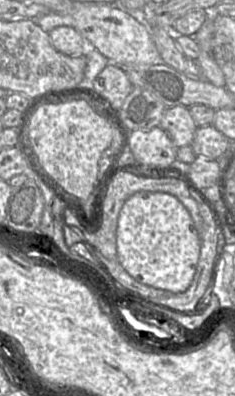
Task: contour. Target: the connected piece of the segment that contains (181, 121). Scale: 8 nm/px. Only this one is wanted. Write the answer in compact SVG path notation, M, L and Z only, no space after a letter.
M183 105L166 108L159 126L166 131L176 148L190 146L198 128L190 109Z

